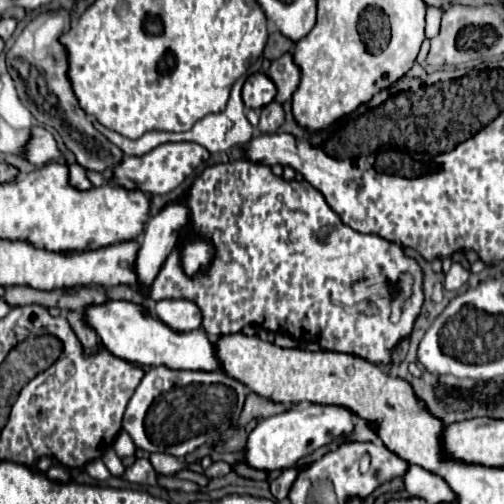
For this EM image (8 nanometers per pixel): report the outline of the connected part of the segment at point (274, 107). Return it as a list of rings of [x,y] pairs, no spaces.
[[[271,102],[261,108],[261,120],[259,120],[259,130],[263,134],[275,134],[279,126],[283,124],[283,108],[277,102]]]

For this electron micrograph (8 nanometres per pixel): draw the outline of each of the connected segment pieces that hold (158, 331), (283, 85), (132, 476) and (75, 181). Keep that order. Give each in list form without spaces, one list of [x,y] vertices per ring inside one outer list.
[[[107,300],[101,306],[87,306],[83,320],[91,326],[101,340],[103,348],[113,356],[141,364],[141,366],[167,366],[173,370],[219,370],[213,342],[199,330],[175,332],[161,320],[147,314],[141,306],[125,300]]]
[[[287,52],[287,54],[283,54],[281,58],[277,58],[277,60],[271,62],[269,76],[271,76],[271,80],[273,80],[275,86],[277,86],[277,96],[275,96],[275,100],[281,102],[281,104],[285,104],[285,102],[293,96],[293,92],[297,90],[297,86],[299,86],[299,76],[301,76],[301,74],[299,74],[299,68],[297,68],[295,62],[293,62],[291,52]]]
[[[139,458],[133,466],[125,468],[125,474],[121,478],[137,484],[151,484],[151,486],[157,484],[157,474],[147,458]]]
[[[79,164],[69,166],[69,184],[73,188],[77,188],[77,190],[89,190],[91,188],[91,182],[85,176],[85,168],[81,168]]]

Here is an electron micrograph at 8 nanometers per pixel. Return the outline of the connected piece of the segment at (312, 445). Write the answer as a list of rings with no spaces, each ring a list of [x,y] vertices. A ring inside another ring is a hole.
[[[307,404],[305,408],[295,406],[287,412],[261,420],[253,428],[243,448],[245,462],[249,468],[255,470],[265,470],[265,472],[285,470],[295,466],[301,458],[313,454],[317,448],[341,436],[349,436],[351,432],[353,432],[351,412],[345,410],[343,406],[323,406],[323,404]]]

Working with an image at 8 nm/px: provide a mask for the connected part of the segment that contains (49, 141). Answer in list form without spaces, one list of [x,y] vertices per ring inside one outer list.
[[[33,126],[29,134],[29,142],[25,144],[25,160],[35,166],[45,166],[51,160],[57,160],[61,156],[55,138],[49,130],[43,126]]]

